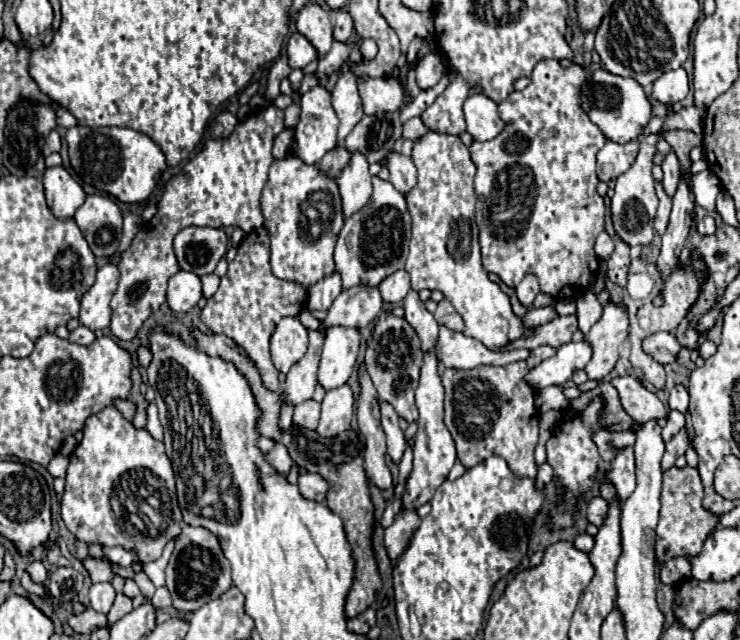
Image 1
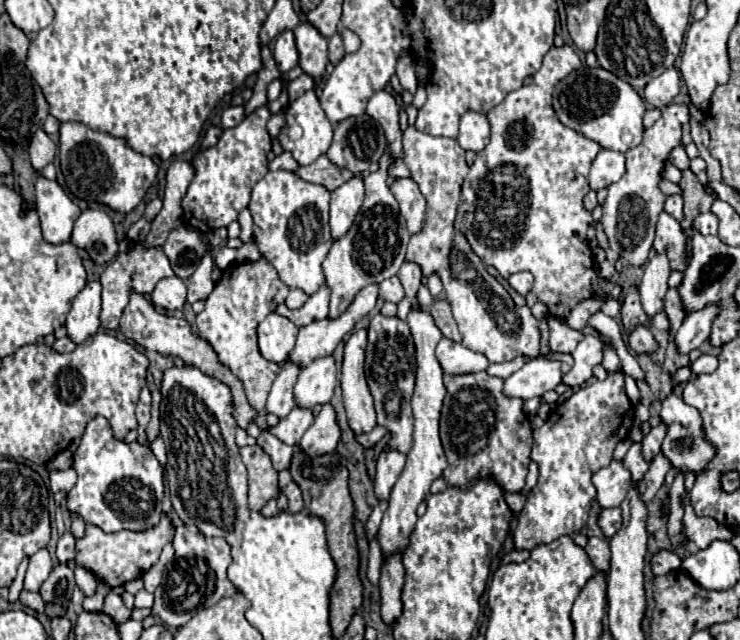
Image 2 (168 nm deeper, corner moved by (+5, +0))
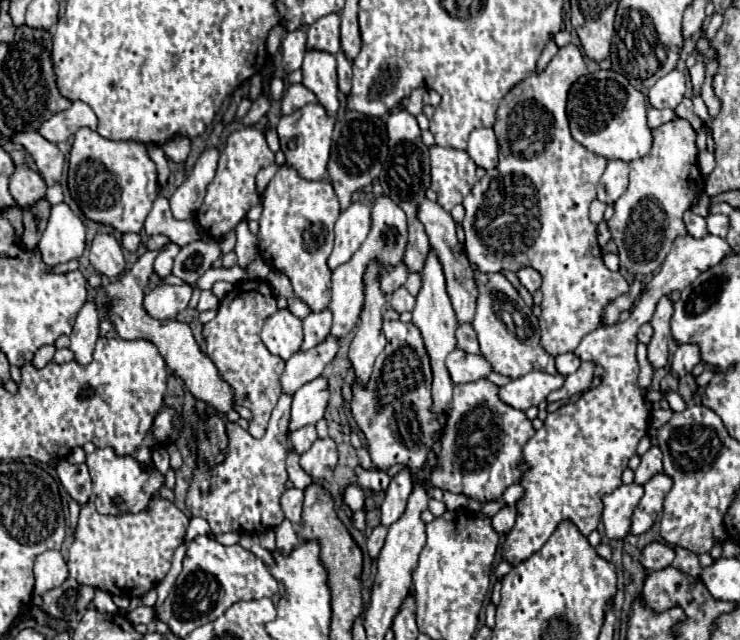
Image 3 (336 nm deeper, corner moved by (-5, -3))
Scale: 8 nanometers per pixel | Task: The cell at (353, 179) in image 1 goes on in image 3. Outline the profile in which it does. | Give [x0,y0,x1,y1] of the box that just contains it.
[327,201,371,269]

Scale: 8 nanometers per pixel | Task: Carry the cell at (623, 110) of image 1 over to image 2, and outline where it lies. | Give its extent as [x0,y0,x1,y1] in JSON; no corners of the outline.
[553,68,643,152]

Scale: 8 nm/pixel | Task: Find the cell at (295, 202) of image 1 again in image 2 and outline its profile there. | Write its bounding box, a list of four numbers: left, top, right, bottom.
[249,172,331,296]

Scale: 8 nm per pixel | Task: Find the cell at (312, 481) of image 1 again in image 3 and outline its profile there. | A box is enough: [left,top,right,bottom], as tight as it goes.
[283,489,303,531]

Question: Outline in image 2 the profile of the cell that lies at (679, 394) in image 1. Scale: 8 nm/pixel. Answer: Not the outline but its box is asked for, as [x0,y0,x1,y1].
[661,392,717,476]

